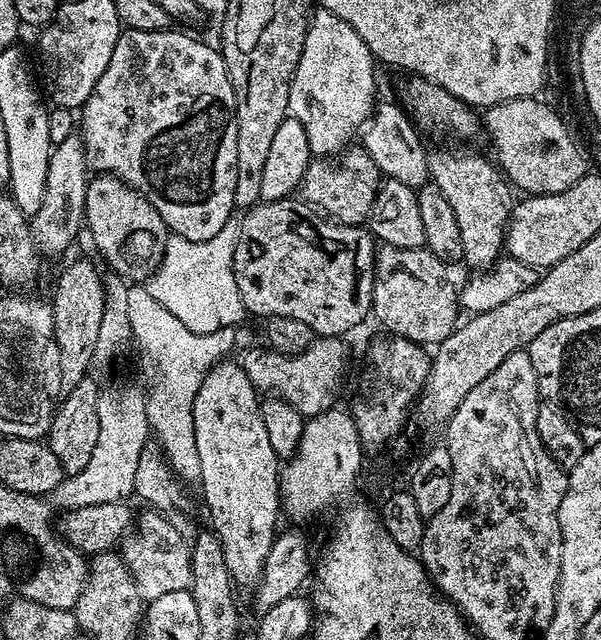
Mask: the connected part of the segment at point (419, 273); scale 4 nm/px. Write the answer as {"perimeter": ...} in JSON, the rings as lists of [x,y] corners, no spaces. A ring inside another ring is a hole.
{"perimeter":[[[379,244],[374,255],[372,287],[373,320],[383,325],[387,334],[407,337],[423,347],[437,346],[459,324],[460,293],[446,274],[447,262],[425,247],[405,249]]]}

